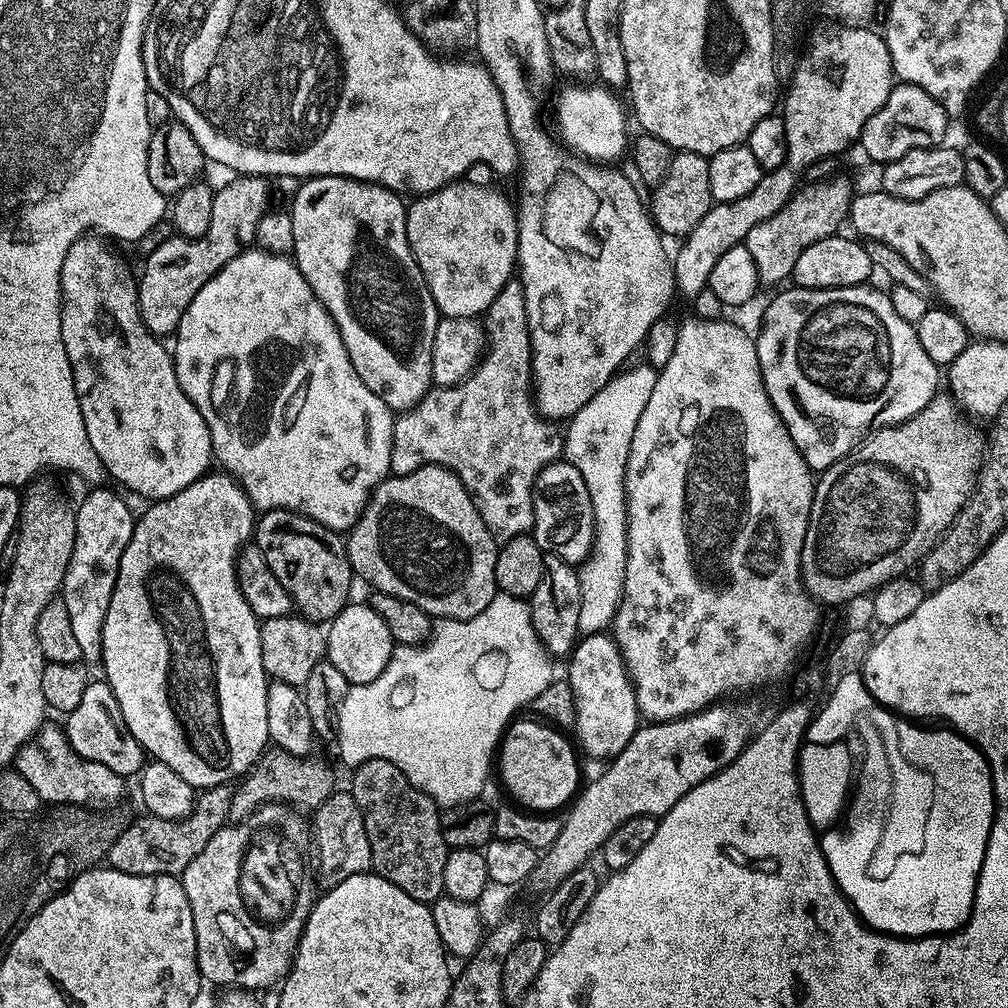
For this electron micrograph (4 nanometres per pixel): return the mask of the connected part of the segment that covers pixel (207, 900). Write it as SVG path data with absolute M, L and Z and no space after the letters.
M229 822L225 824L224 827L218 830L218 834L214 834L214 838L210 838L210 842L206 842L206 850L202 850L202 854L198 854L198 858L194 858L194 862L190 862L190 866L186 866L186 870L182 873L182 883L184 885L184 889L186 890L186 898L190 902L190 914L194 918L194 938L196 939L196 961L198 962L200 979L201 981L207 982L209 985L212 986L219 986L218 984L224 984L220 986L235 986L238 988L248 990L250 989L251 976L256 976L256 964L252 964L250 962L252 960L256 960L256 956L252 956L252 958L242 958L242 956L238 956L238 958L230 960L230 956L232 956L232 950L222 950L222 928L216 928L216 926L222 926L222 922L224 922L224 916L226 916L226 898L234 896L234 900L236 900L236 895L238 895L238 893L240 892L240 870L242 862L244 861L244 851L245 849L248 848L254 835L254 829L252 829L250 825L251 823L248 822Z

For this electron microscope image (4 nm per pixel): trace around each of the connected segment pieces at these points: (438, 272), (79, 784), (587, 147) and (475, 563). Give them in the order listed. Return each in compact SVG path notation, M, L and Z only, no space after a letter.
M461 178L453 183L445 184L443 188L434 190L433 192L425 192L417 195L413 204L407 205L406 211L406 238L410 242L410 250L414 254L414 258L418 262L418 266L422 270L422 274L428 283L430 294L434 298L436 308L439 310L441 317L445 316L470 316L479 317L481 314L487 313L488 307L494 302L494 298L498 298L498 294L508 285L509 280L513 279L514 273L517 271L516 251L518 250L518 230L516 229L517 209L499 192L496 188L487 188L484 184L471 184L471 179Z
M45 722L41 724L39 731L36 732L32 739L29 740L27 744L23 744L20 747L20 753L16 755L16 759L14 761L14 768L15 771L18 771L22 774L22 778L26 778L26 782L30 782L30 786L34 786L34 790L40 795L41 801L48 806L100 806L96 804L110 804L123 794L124 784L126 784L125 777L114 774L114 770L110 770L110 766L102 766L102 762L90 762L86 758L79 756L68 741L67 731L65 731L61 725L59 728L58 725L51 724L51 722Z
M572 86L572 89L565 94L560 100L560 132L563 143L567 145L569 149L585 158L591 158L596 162L616 162L620 155L625 155L626 149L630 144L630 135L624 129L624 112L626 116L626 110L612 98L613 93L609 89L603 86L595 86L596 88L588 88L592 86L586 86L584 90L580 90L578 86Z
M427 464L418 470L414 470L405 476L389 475L376 489L368 500L368 505L364 507L364 512L356 519L355 526L350 529L346 536L346 547L348 550L348 561L353 573L360 576L377 592L385 592L394 598L402 598L406 602L414 602L422 611L427 612L433 618L443 618L445 620L469 620L474 618L474 614L482 614L486 606L498 595L496 579L494 578L494 562L498 551L498 541L492 537L486 522L482 522L482 514L474 506L470 494L462 486L462 482L448 468L443 468L437 464Z

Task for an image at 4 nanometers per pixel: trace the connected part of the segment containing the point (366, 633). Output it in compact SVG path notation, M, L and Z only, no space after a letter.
M349 602L344 609L335 616L327 625L328 650L326 658L338 670L342 670L342 678L348 680L349 685L374 682L382 670L392 660L394 641L386 622L378 618L378 614L372 609L371 603L355 604Z

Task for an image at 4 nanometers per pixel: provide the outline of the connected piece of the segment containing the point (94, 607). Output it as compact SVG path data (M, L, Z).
M96 486L91 489L92 492L85 498L76 508L76 537L74 538L74 550L70 554L70 566L66 566L66 578L64 579L64 587L62 589L62 599L66 610L70 613L70 626L74 626L74 635L78 642L79 648L82 649L82 657L85 661L99 661L102 654L102 622L106 622L106 610L110 610L110 594L114 594L114 582L118 578L118 566L122 562L122 554L126 550L126 546L132 537L132 526L134 523L134 512L128 509L128 504L116 492L111 492L108 486Z

